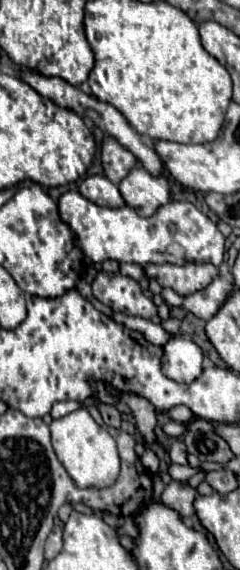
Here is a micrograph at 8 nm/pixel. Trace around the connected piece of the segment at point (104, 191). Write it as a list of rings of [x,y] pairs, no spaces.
[[[92,175],[86,177],[80,185],[78,191],[90,199],[92,203],[100,207],[124,207],[124,197],[120,195],[120,189],[104,175]]]

